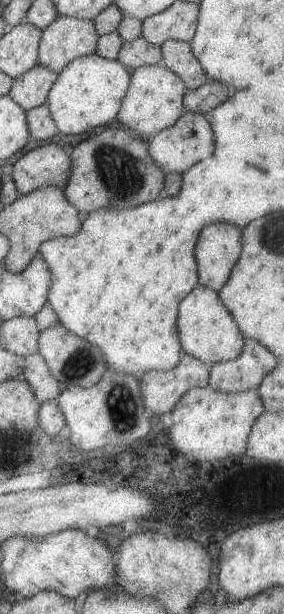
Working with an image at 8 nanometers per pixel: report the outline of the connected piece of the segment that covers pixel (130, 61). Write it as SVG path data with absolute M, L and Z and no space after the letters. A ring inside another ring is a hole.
M142 37L131 41L123 41L118 60L129 69L135 69L142 65L160 65L163 62L160 48Z

